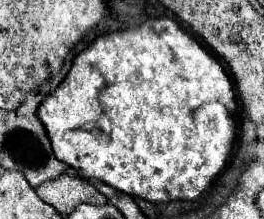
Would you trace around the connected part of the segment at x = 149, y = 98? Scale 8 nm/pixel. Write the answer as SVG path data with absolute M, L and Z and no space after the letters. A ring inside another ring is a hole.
M151 18L137 28L119 30L119 32L111 32L111 34L97 38L89 48L85 48L83 52L79 52L75 56L73 66L71 66L69 74L65 76L65 80L61 82L61 86L53 94L49 94L49 98L45 98L37 110L39 120L47 128L53 152L61 162L75 168L81 178L97 178L97 180L113 186L115 190L121 190L125 194L131 194L131 196L137 196L137 198L143 198L149 202L197 200L205 192L205 188L211 184L211 180L223 170L223 166L229 158L229 152L233 148L235 112L237 112L235 92L233 92L231 80L225 74L221 62L171 18Z

